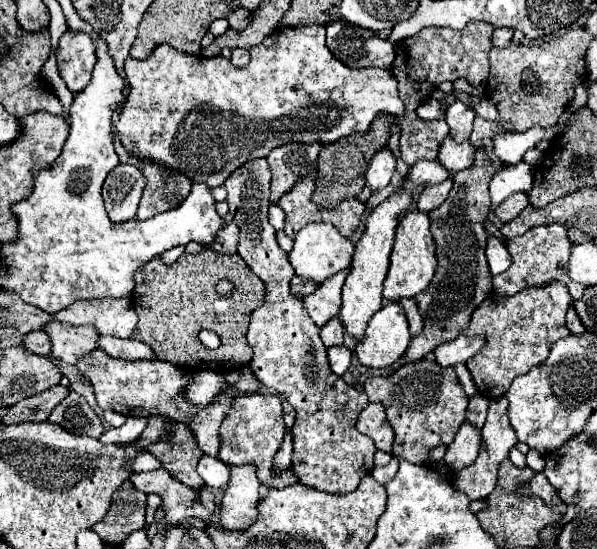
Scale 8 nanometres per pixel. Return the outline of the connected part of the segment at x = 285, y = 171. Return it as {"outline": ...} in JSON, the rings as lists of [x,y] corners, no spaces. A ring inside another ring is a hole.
{"outline":[[[285,144],[269,152],[267,162],[271,166],[271,204],[279,204],[279,198],[289,192],[303,176],[317,168],[317,156],[321,144]]]}

